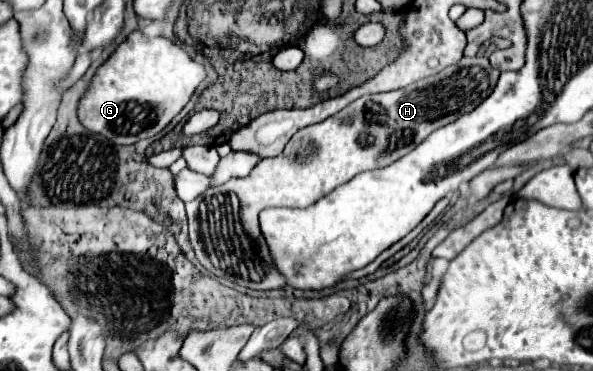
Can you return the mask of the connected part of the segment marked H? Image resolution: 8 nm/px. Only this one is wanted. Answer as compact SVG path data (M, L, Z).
M464 57L458 65L446 67L438 75L432 75L428 79L422 79L410 87L390 91L390 93L378 93L378 95L364 95L350 103L340 113L328 117L322 123L310 125L300 129L286 145L282 155L262 159L248 177L244 179L232 179L224 185L208 189L198 199L186 203L186 213L190 221L190 243L196 251L198 261L214 273L216 277L228 279L236 285L248 287L248 289L280 289L284 287L284 275L272 265L272 253L268 249L268 243L264 241L264 235L260 233L258 215L266 207L310 207L320 197L334 191L338 185L348 183L352 177L356 177L362 171L386 167L392 161L404 157L404 153L410 153L418 143L422 143L432 131L436 131L442 125L448 125L458 119L458 115L472 111L478 107L496 87L500 77L500 71L494 69L486 57L468 59Z

